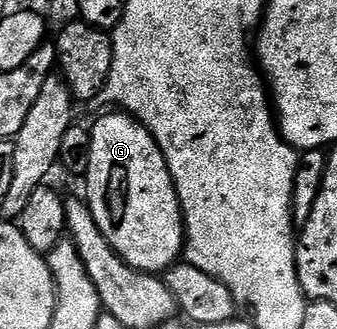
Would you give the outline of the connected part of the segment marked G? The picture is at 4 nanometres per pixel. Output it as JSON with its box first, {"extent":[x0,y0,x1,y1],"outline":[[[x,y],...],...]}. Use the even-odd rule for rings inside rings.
{"extent":[85,112,185,274],"outline":[[[107,112],[90,127],[91,151],[89,168],[85,175],[87,194],[85,201],[91,207],[97,228],[109,240],[109,244],[120,258],[134,268],[149,274],[166,272],[180,261],[185,250],[185,231],[183,229],[183,206],[175,191],[175,182],[167,167],[165,156],[155,142],[153,135],[139,121],[126,112]]]}

